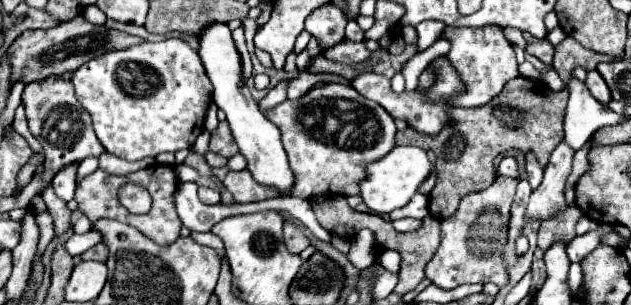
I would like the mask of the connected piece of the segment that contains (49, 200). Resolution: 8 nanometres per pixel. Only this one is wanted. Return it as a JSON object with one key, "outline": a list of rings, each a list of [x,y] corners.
{"outline":[[[48,185],[48,187],[42,191],[42,199],[44,199],[48,211],[50,211],[52,217],[54,217],[56,235],[64,233],[64,231],[70,227],[70,209],[68,209],[66,201],[60,201],[60,197],[56,197],[52,185]]]}

